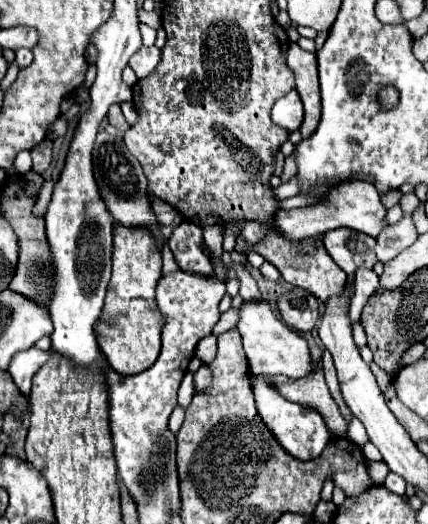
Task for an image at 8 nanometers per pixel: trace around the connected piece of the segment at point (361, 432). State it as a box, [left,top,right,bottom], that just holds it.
[348,414,368,445]

